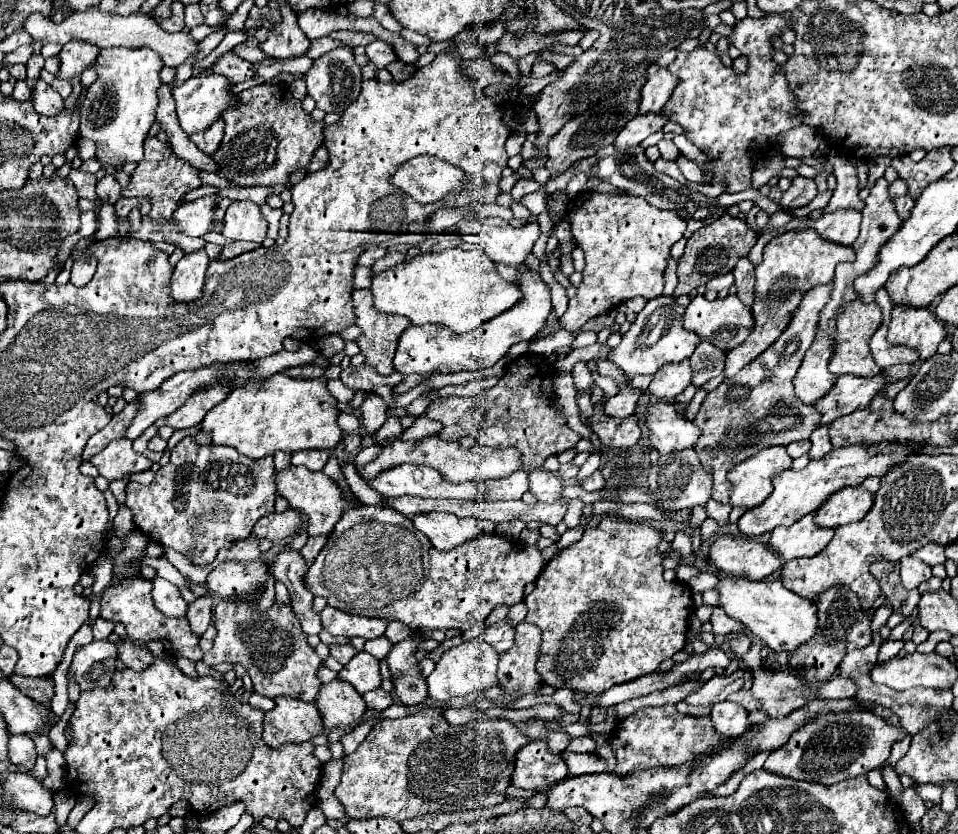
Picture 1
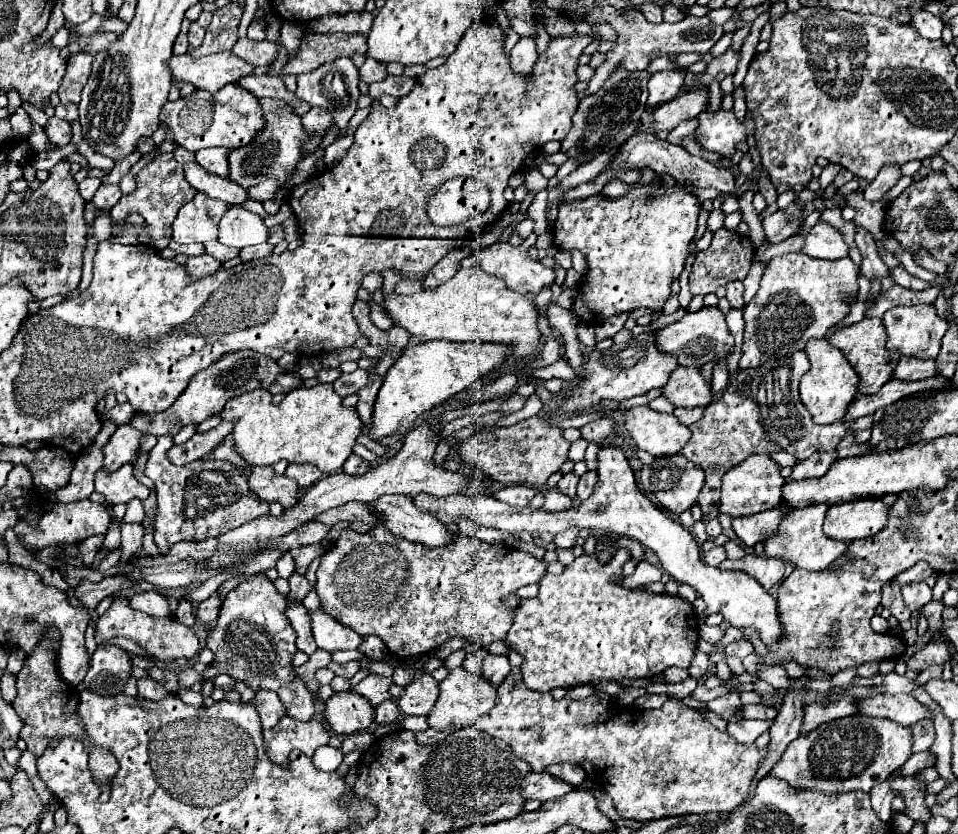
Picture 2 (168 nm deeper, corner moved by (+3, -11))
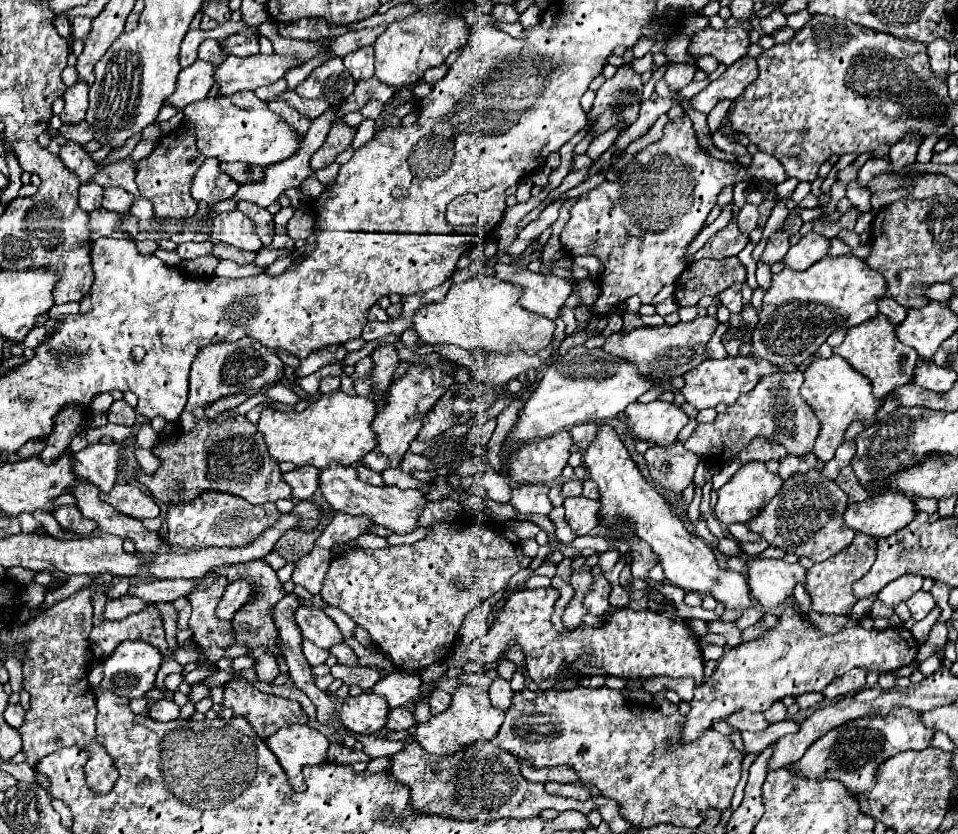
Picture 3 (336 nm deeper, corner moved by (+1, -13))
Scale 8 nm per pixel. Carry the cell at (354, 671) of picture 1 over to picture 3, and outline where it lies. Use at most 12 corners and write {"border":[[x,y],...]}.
{"border":[[393,671],[371,691],[403,707],[419,695],[419,673]]}

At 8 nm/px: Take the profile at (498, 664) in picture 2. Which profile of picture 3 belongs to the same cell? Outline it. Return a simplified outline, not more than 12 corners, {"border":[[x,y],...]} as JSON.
{"border":[[493,679],[489,697],[493,707],[505,711],[511,705],[507,679]]}

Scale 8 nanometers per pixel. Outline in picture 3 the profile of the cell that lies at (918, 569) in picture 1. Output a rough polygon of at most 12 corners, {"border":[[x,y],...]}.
{"border":[[917,591],[907,601],[913,621],[921,621],[935,599],[927,591]]}

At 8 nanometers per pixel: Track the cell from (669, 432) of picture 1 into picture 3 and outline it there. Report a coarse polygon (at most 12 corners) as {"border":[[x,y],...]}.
{"border":[[675,403],[629,405],[639,441],[669,447],[689,417]]}

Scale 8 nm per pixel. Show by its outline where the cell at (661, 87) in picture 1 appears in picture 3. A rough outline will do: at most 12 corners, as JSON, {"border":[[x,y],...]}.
{"border":[[671,63],[665,73],[669,89],[679,91],[693,81],[695,65]]}

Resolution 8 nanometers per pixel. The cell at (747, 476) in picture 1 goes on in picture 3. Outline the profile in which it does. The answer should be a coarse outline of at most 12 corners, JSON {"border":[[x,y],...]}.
{"border":[[749,461],[717,491],[715,517],[747,523],[783,479]]}

